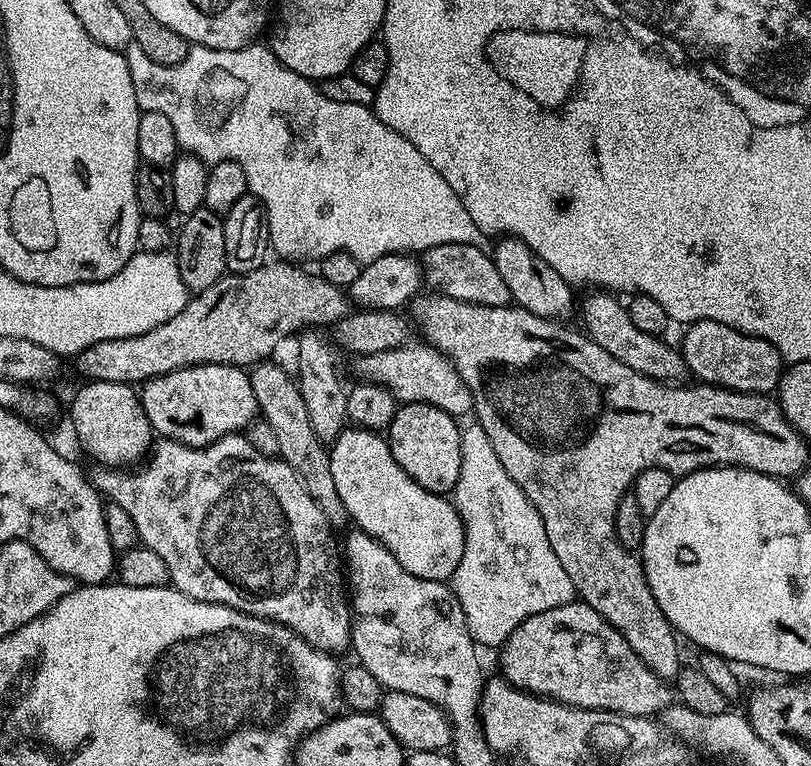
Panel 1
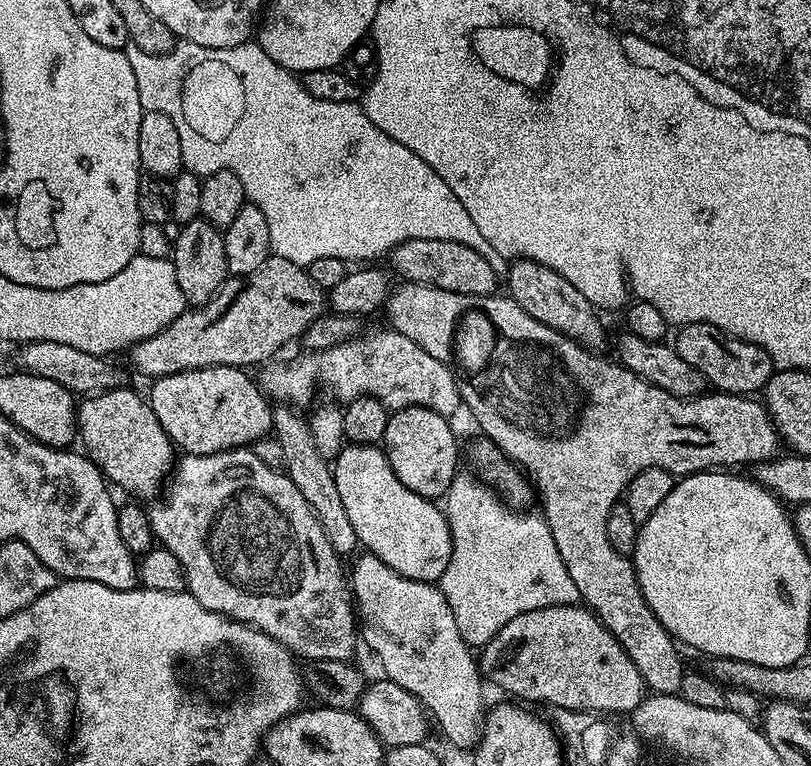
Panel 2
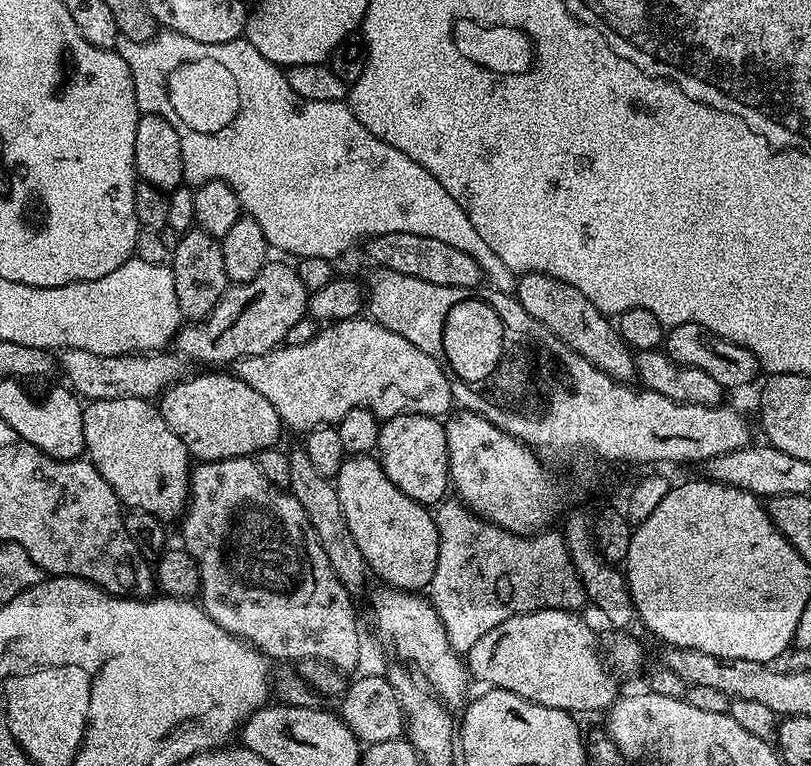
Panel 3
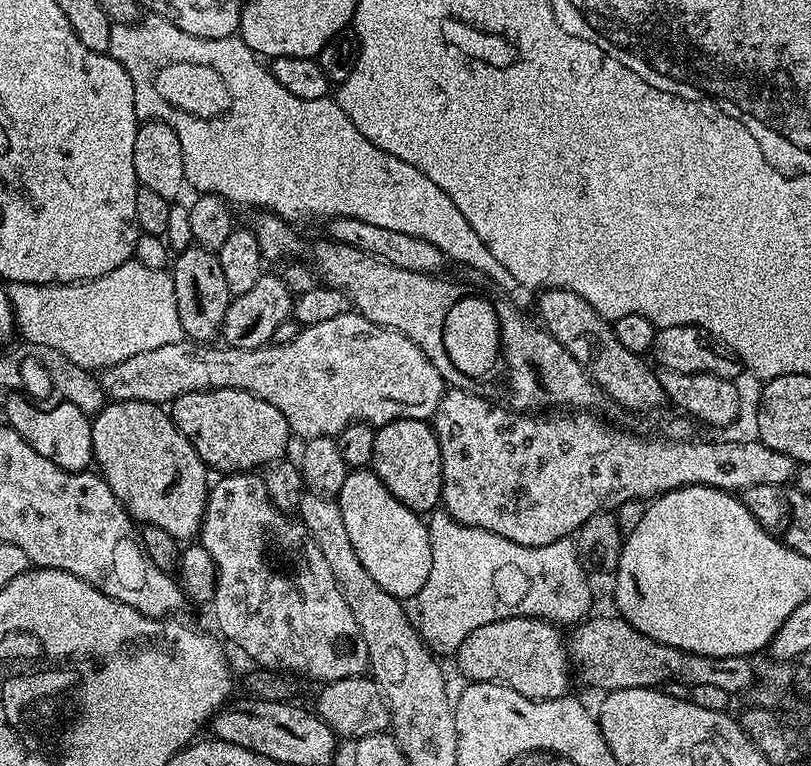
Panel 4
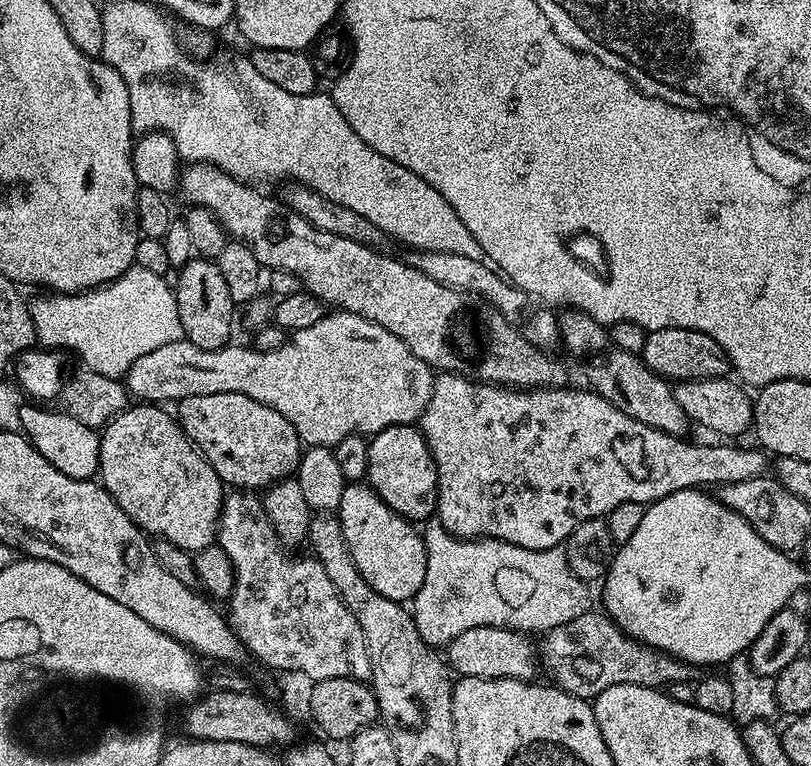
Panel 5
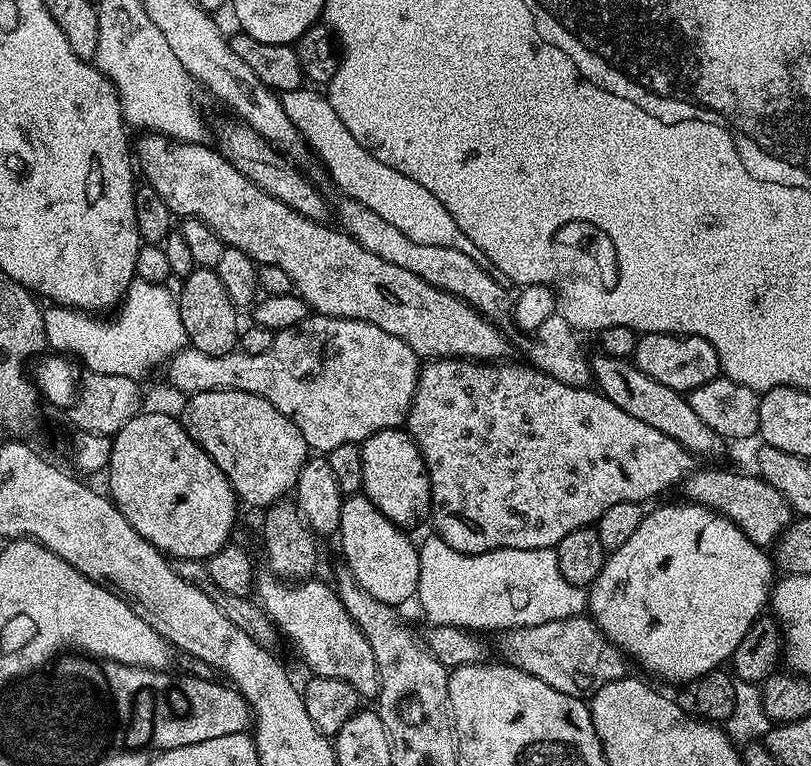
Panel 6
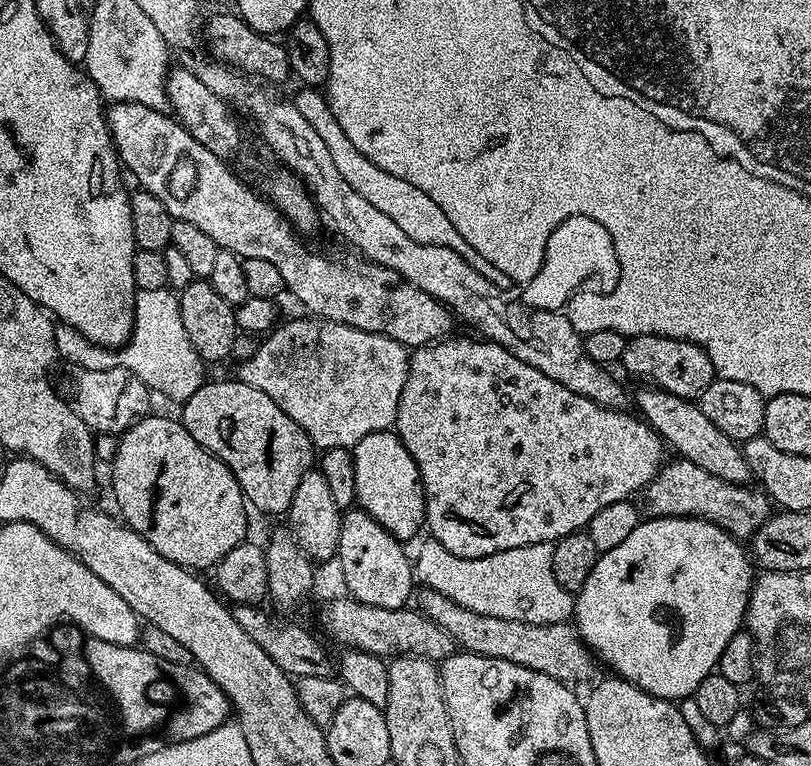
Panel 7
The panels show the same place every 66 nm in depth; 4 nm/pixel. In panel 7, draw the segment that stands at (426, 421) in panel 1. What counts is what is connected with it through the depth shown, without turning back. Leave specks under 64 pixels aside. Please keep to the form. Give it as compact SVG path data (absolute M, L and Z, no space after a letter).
M389 430L366 434L366 438L359 440L355 448L351 449L351 453L354 458L354 478L358 485L356 504L381 524L395 540L415 541L421 535L420 528L422 532L426 521L424 487L410 450L395 431Z

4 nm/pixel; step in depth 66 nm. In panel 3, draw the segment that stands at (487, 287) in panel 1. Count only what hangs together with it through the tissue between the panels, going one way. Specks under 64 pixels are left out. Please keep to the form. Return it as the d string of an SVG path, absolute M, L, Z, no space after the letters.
M382 234L371 237L366 247L373 265L389 268L398 274L410 274L410 278L422 278L422 282L434 282L434 286L479 288L485 279L484 272L470 254L446 242L438 242L438 238L426 238L426 234Z

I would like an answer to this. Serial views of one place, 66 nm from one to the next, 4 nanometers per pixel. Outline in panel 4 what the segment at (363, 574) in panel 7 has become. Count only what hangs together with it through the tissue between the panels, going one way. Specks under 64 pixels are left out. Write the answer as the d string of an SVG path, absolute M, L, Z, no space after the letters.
M368 468L349 471L346 482L342 482L338 503L354 554L358 554L370 578L374 578L386 594L401 602L408 602L411 596L412 599L419 597L422 586L426 586L426 578L430 578L432 561L430 534L421 513L402 506Z

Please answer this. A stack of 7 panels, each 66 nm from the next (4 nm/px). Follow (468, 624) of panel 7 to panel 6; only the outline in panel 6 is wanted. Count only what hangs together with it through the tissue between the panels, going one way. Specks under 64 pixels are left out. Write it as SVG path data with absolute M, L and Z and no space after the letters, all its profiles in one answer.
M581 614L542 622L538 626L506 628L495 633L496 652L501 661L520 668L534 678L542 678L546 686L554 686L562 694L591 698L615 680L629 675L629 657L616 644L611 644L591 615Z

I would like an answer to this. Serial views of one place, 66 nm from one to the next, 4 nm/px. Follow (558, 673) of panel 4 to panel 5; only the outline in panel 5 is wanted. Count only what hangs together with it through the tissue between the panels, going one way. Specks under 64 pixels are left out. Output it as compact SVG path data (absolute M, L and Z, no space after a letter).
M474 626L474 630L462 630L458 638L454 638L446 646L446 663L453 673L470 678L510 678L511 680L535 681L536 668L538 672L538 648L531 644L525 633L517 632L514 628L495 628L494 626Z

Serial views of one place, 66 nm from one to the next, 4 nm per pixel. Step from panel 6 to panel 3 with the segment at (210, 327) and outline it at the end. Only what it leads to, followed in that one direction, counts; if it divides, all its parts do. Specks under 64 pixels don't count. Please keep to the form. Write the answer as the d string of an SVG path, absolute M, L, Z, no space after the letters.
M198 227L183 233L177 240L180 241L174 244L170 252L170 267L174 274L174 294L178 294L181 317L188 322L206 320L230 286L226 266L222 262L220 241Z

